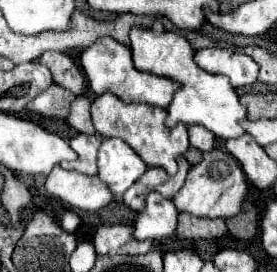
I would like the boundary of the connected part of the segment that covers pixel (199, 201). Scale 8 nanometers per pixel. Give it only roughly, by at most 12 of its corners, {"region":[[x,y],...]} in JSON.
{"region":[[214,149],[172,201],[196,217],[232,219],[248,197],[244,171]]}

